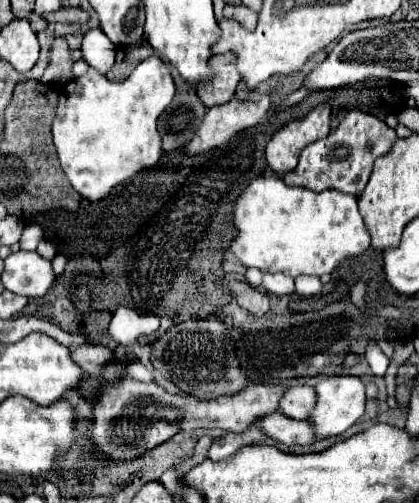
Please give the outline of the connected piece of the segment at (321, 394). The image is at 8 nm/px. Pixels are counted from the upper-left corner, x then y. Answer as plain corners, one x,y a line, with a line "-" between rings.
356,376
322,378
314,386
314,392
316,392
316,404
314,404
314,408
306,420
312,424
316,440
340,436
364,414
364,408
366,408
366,404
364,404
364,382

